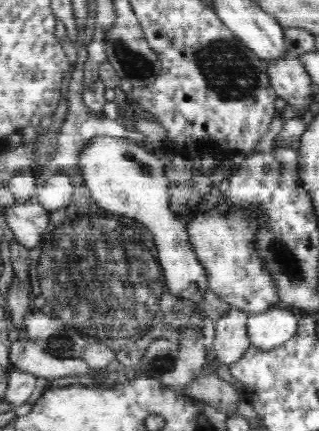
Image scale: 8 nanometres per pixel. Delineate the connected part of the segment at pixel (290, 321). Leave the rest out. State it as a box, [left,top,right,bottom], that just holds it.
[247,306,299,350]

